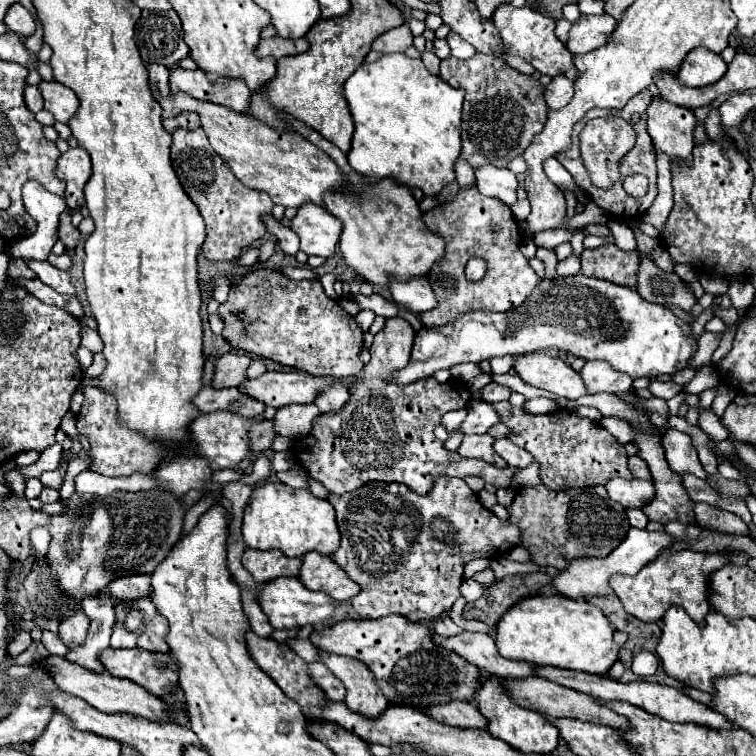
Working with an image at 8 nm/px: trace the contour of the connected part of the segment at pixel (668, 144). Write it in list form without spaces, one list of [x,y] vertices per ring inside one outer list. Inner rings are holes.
[[[655,97],[647,113],[647,131],[653,139],[655,149],[669,155],[671,165],[675,165],[677,161],[689,163],[695,127],[693,111]]]

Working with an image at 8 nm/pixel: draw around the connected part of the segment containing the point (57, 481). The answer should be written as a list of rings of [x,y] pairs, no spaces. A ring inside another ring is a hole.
[[[63,457],[63,467],[57,469],[57,471],[51,471],[51,473],[43,473],[39,479],[45,487],[53,487],[53,489],[59,489],[61,483],[63,483],[63,475],[65,475],[65,469],[67,469],[67,461],[69,457]]]

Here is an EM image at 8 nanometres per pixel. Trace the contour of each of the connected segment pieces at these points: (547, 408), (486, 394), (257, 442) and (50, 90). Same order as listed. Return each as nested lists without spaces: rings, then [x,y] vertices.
[[[537,397],[537,399],[525,401],[523,409],[525,409],[527,413],[553,413],[557,407],[555,407],[555,403],[553,403],[551,399],[547,399],[547,397]]]
[[[489,383],[481,389],[481,399],[483,401],[489,401],[489,403],[497,403],[497,401],[507,401],[511,395],[511,389],[503,387],[503,385],[497,385],[497,383]]]
[[[267,419],[265,423],[251,427],[251,449],[253,449],[253,453],[269,449],[275,437],[277,437],[277,431],[275,431],[273,419]]]
[[[41,81],[39,89],[45,99],[45,109],[55,115],[55,121],[69,123],[79,107],[79,99],[73,95],[73,91],[57,81]]]

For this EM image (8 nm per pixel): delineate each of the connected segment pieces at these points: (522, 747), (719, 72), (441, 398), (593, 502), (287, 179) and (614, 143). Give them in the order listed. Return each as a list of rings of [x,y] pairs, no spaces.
[[[489,677],[481,683],[481,687],[475,691],[475,703],[477,709],[489,719],[489,733],[497,739],[503,739],[511,747],[517,747],[519,751],[537,751],[537,753],[551,753],[557,749],[559,743],[559,729],[541,713],[517,705],[507,691],[503,691],[503,683],[499,677]]]
[[[695,49],[683,61],[677,79],[685,87],[705,87],[719,81],[727,71],[727,63],[719,55],[711,55],[707,49]]]
[[[391,317],[385,321],[385,327],[375,335],[373,345],[371,345],[371,361],[363,367],[359,381],[351,389],[351,401],[343,407],[343,411],[337,413],[323,413],[313,421],[313,431],[311,431],[311,441],[299,441],[299,445],[293,445],[293,451],[301,465],[307,469],[307,473],[321,481],[325,489],[341,495],[347,491],[353,491],[355,487],[377,479],[377,481],[397,481],[407,485],[409,489],[417,493],[427,493],[433,485],[435,475],[447,475],[447,477],[467,477],[467,475],[477,475],[485,483],[491,483],[495,487],[509,487],[513,475],[519,471],[515,467],[505,467],[497,469],[489,463],[477,461],[477,459],[467,459],[461,457],[455,451],[445,449],[443,441],[435,437],[435,427],[441,423],[441,417],[447,411],[463,409],[471,401],[471,391],[469,383],[463,383],[457,379],[457,383],[437,383],[433,377],[423,379],[419,383],[411,383],[407,387],[397,385],[387,381],[391,371],[401,369],[407,365],[407,359],[411,355],[411,343],[413,343],[415,331],[413,327],[403,319],[403,317]]]
[[[541,483],[517,491],[509,507],[509,521],[521,529],[519,545],[531,553],[531,561],[555,569],[563,569],[575,557],[607,557],[623,543],[631,527],[625,507],[609,499],[605,487],[551,491]]]
[[[185,93],[161,97],[155,95],[159,105],[163,107],[163,117],[173,117],[183,111],[195,111],[201,117],[201,125],[207,125],[207,137],[211,147],[227,161],[237,179],[241,179],[247,187],[265,191],[273,203],[283,207],[301,207],[311,201],[323,207],[323,197],[329,191],[339,191],[345,195],[353,195],[349,177],[337,167],[335,161],[329,159],[325,151],[303,139],[301,135],[293,135],[287,131],[277,131],[249,115],[235,113],[223,105],[215,105],[209,101],[197,101]]]
[[[609,115],[609,117],[603,117],[603,119],[589,121],[585,125],[583,133],[581,133],[581,155],[583,155],[585,167],[591,175],[593,185],[611,187],[619,177],[621,155],[631,151],[633,145],[635,145],[635,131],[625,119],[621,119],[617,115]]]

